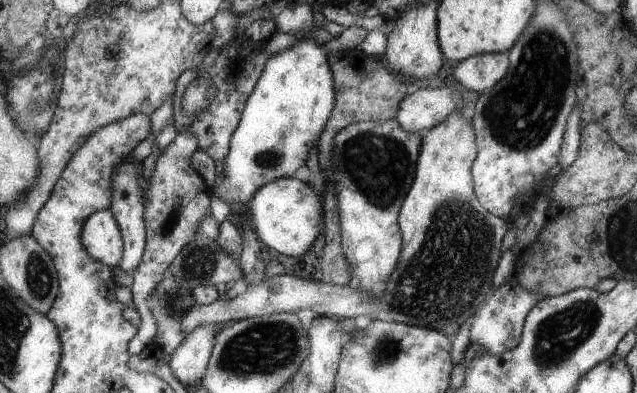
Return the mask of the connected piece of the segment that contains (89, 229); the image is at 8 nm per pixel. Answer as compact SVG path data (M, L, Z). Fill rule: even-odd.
M109 210L94 212L84 223L84 248L93 258L115 268L124 256L124 239L116 217Z

